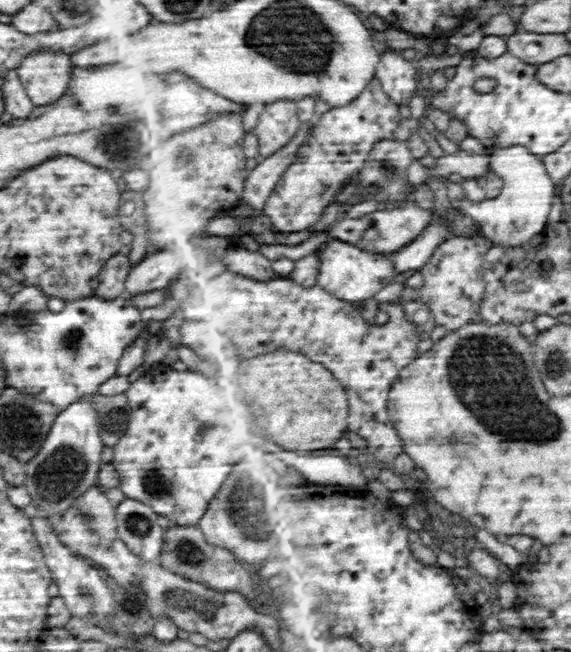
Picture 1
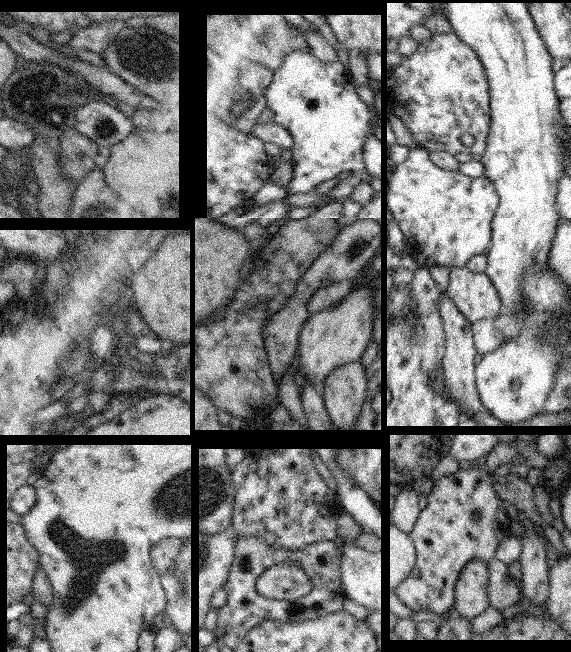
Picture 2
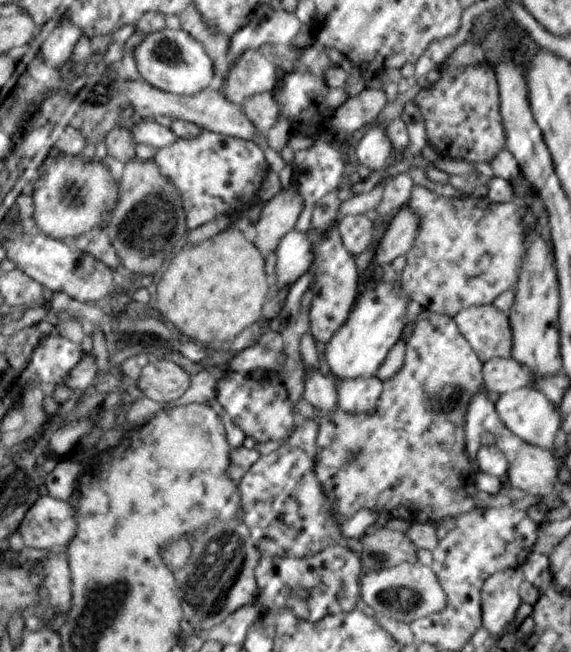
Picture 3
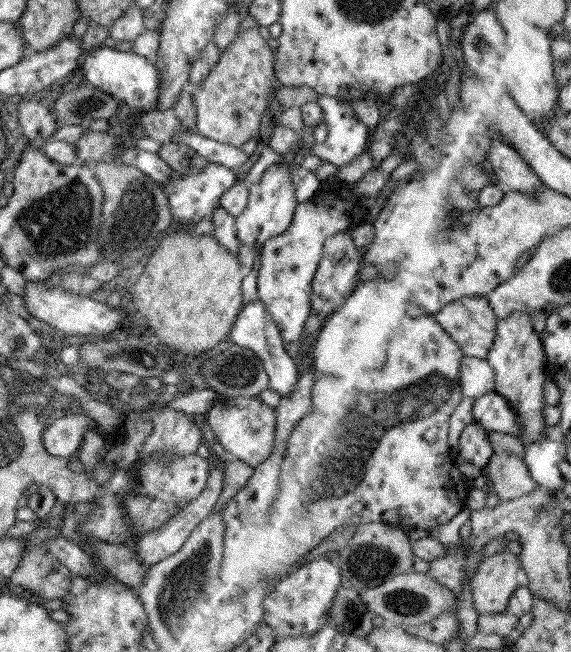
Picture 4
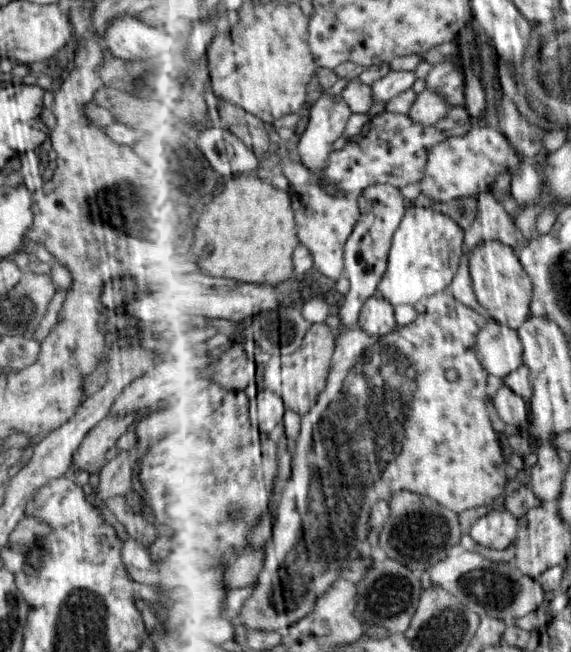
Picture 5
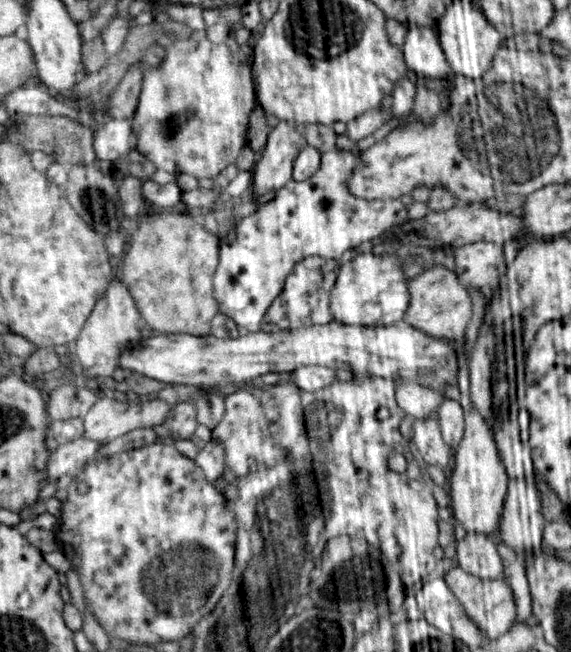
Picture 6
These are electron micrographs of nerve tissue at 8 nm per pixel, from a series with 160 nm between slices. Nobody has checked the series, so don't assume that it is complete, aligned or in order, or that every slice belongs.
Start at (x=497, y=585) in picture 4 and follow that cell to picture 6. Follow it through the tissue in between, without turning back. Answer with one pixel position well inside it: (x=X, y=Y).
(x=492, y=606)

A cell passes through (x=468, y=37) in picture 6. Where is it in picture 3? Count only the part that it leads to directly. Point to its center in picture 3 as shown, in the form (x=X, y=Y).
(x=565, y=115)

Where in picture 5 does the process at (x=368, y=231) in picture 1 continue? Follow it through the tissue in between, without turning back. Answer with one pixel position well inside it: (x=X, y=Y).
(x=378, y=316)

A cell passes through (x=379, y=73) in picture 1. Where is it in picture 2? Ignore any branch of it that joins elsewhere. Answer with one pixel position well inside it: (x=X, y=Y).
(x=473, y=440)

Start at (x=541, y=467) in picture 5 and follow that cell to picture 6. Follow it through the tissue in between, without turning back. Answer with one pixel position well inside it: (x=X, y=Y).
(x=477, y=556)

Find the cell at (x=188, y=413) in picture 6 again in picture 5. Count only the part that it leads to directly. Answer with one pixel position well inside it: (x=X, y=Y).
(x=234, y=369)

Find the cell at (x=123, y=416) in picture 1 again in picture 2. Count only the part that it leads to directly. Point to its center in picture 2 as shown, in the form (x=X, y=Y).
(x=242, y=107)

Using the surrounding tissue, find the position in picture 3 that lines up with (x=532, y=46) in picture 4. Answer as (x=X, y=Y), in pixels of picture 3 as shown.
(x=550, y=48)

